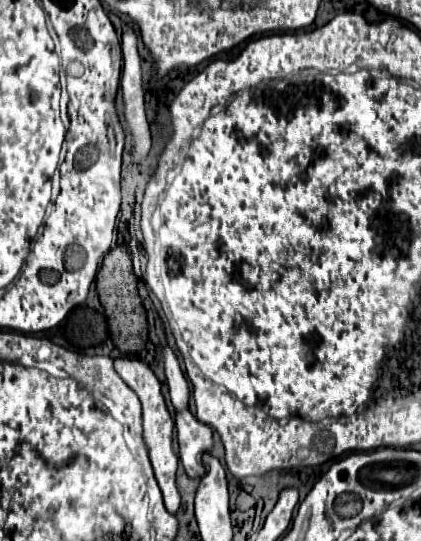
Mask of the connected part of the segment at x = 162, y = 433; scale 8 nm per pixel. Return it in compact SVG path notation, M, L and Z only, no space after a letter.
M117 358L115 360L115 370L121 376L121 380L139 396L139 400L143 404L143 440L145 440L145 446L149 450L151 466L153 466L155 478L159 482L159 488L161 488L163 500L165 500L165 508L171 514L175 514L179 510L179 504L181 504L181 498L179 498L179 492L177 492L177 486L175 486L175 470L177 470L179 460L177 460L175 452L173 452L173 446L171 446L173 418L167 412L167 406L165 406L165 400L163 400L163 394L161 394L161 384L159 384L159 380L155 378L155 374L151 372L149 366L143 364L141 360L135 360L135 358Z

